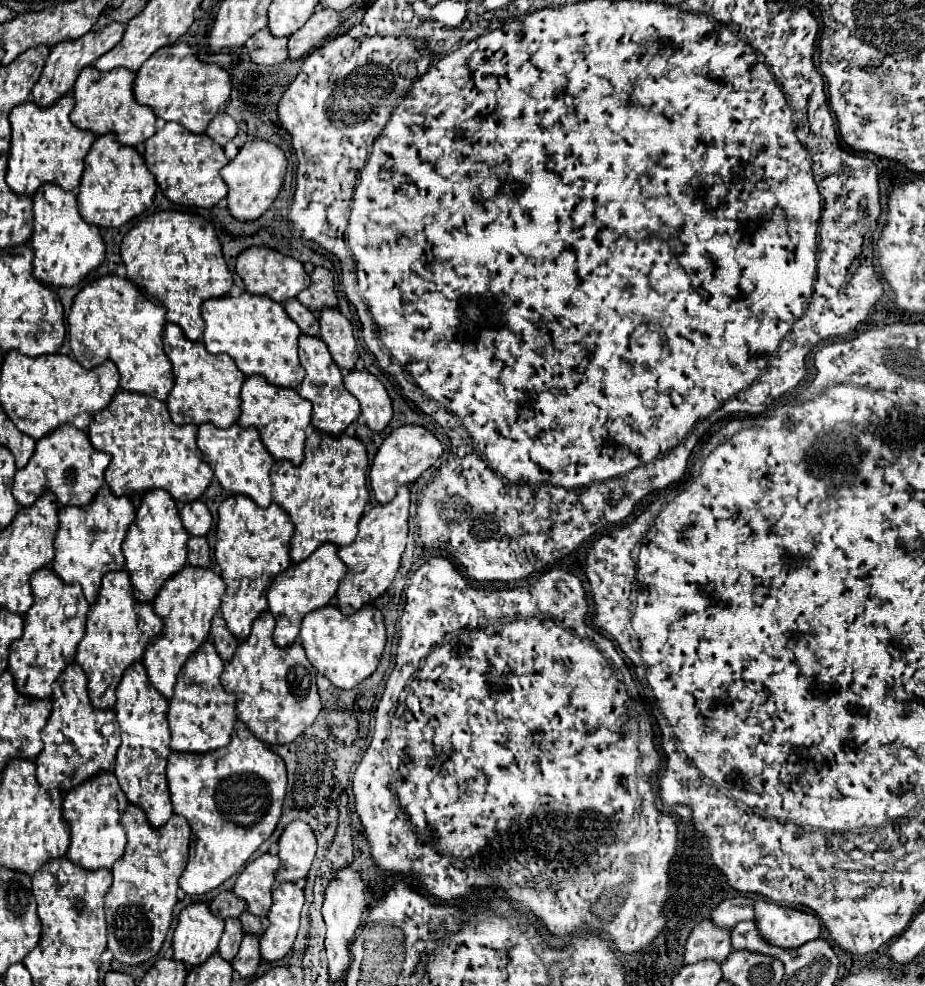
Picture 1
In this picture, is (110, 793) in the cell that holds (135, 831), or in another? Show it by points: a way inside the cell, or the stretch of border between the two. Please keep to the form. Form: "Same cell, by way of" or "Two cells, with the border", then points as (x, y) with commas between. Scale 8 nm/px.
Two cells, with the border (111, 869), (114, 863), (118, 862), (119, 858), (122, 858), (125, 853), (127, 837), (124, 827), (122, 827), (121, 818), (129, 804)

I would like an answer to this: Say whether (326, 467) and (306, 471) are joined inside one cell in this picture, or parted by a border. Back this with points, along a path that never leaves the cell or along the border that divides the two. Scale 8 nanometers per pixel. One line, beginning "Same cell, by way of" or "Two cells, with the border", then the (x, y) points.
Same cell, by way of (316, 467)

